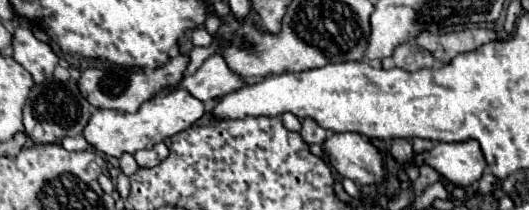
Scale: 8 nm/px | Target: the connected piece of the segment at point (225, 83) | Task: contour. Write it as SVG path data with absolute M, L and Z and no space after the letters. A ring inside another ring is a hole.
M216 53L216 55L208 57L194 75L184 77L178 83L178 87L166 87L166 91L160 91L160 95L166 95L166 93L176 91L176 89L190 91L190 95L194 95L200 101L205 101L206 111L204 116L193 126L214 125L217 119L214 117L212 109L216 105L216 97L232 93L244 85L246 85L246 81L242 77L238 77L236 73L232 73L228 69L226 61L222 59L222 55Z

